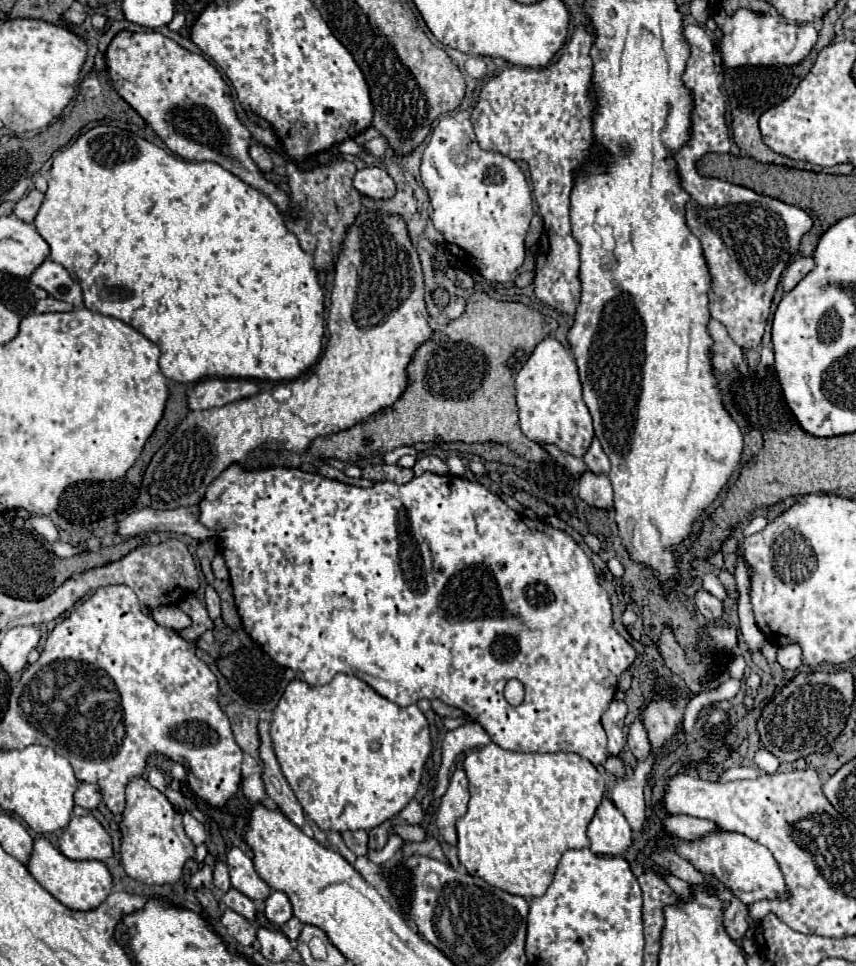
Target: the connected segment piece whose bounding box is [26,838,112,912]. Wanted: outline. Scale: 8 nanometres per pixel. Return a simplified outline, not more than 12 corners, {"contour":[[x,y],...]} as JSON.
{"contour":[[34,840],[28,872],[72,910],[98,908],[112,876]]}

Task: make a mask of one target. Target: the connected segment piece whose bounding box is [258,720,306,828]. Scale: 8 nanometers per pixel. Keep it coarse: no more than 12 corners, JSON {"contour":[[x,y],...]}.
{"contour":[[260,720],[264,786],[276,808],[296,826],[304,810],[288,786],[270,740],[270,724]]}

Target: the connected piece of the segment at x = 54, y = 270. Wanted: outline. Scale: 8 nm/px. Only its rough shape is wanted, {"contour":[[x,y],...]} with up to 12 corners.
{"contour":[[50,258],[30,276],[56,300],[82,306],[82,288]]}

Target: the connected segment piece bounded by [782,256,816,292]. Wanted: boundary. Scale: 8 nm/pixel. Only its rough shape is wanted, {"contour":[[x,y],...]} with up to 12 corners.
{"contour":[[796,258],[782,274],[790,292],[814,266],[814,258]]}

